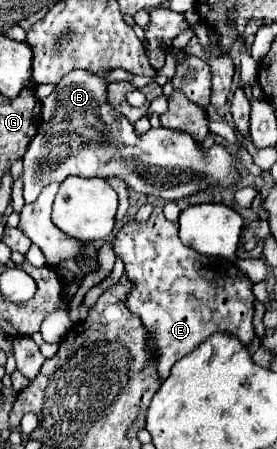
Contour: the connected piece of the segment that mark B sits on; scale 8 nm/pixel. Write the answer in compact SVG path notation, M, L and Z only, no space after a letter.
M73 69L57 83L51 97L41 103L41 125L23 157L25 203L37 201L49 183L63 183L69 175L117 177L131 191L165 201L185 199L213 187L239 185L237 161L223 145L205 149L191 135L165 127L137 135L129 119L109 103L107 85L103 77L87 69Z

